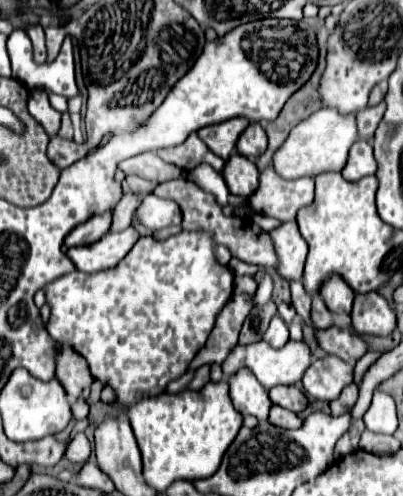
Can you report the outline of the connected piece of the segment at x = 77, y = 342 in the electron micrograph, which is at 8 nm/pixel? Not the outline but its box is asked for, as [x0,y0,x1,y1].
[43,232,233,408]

